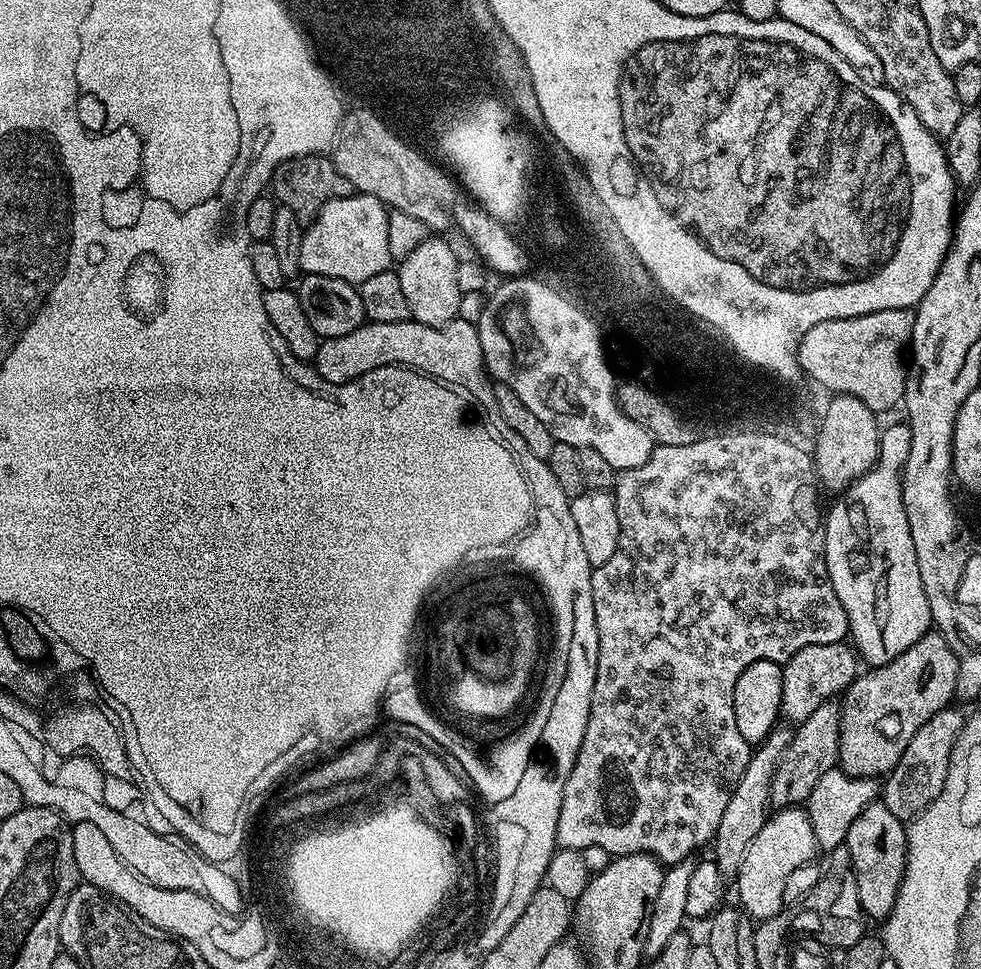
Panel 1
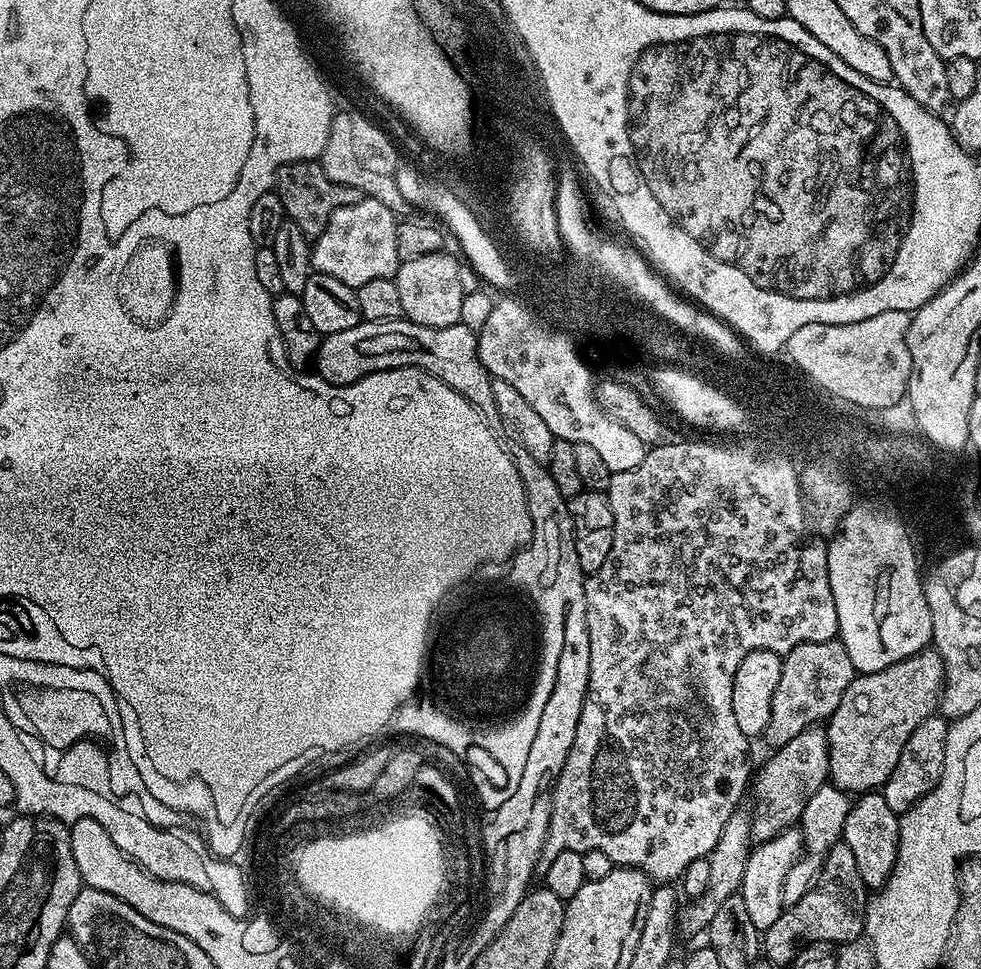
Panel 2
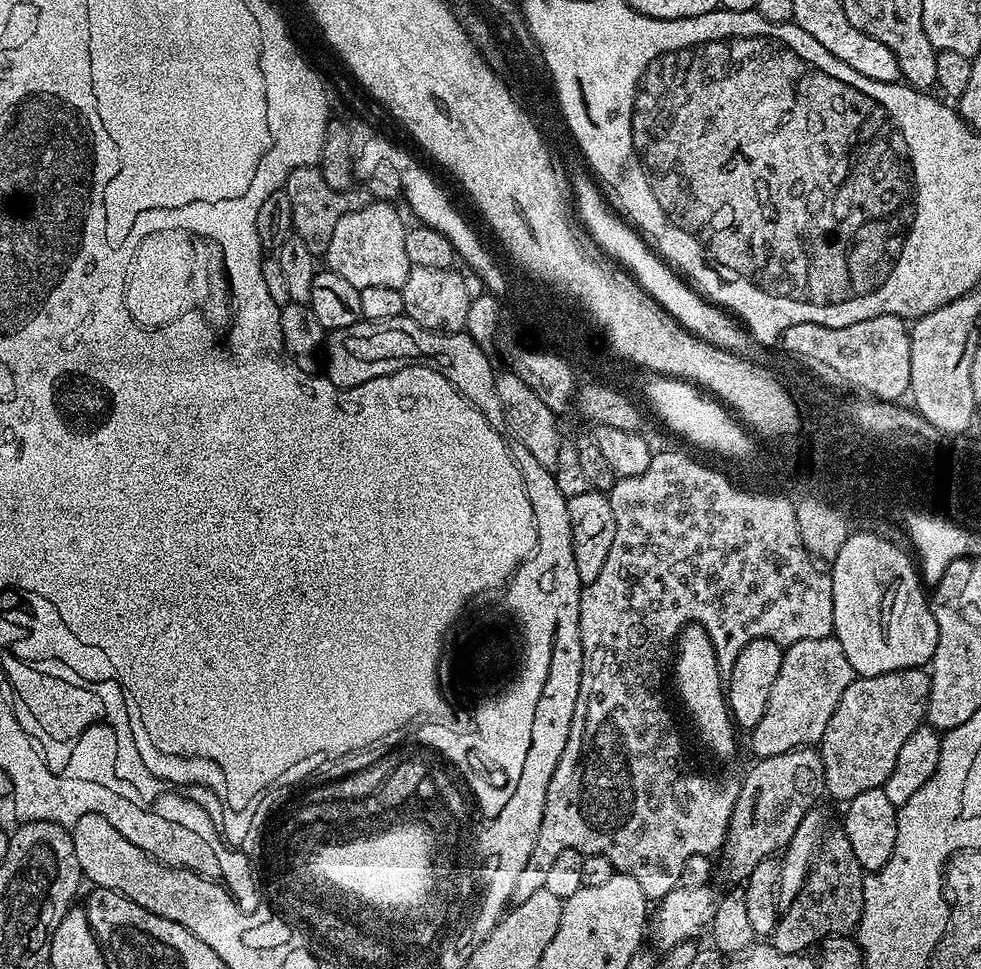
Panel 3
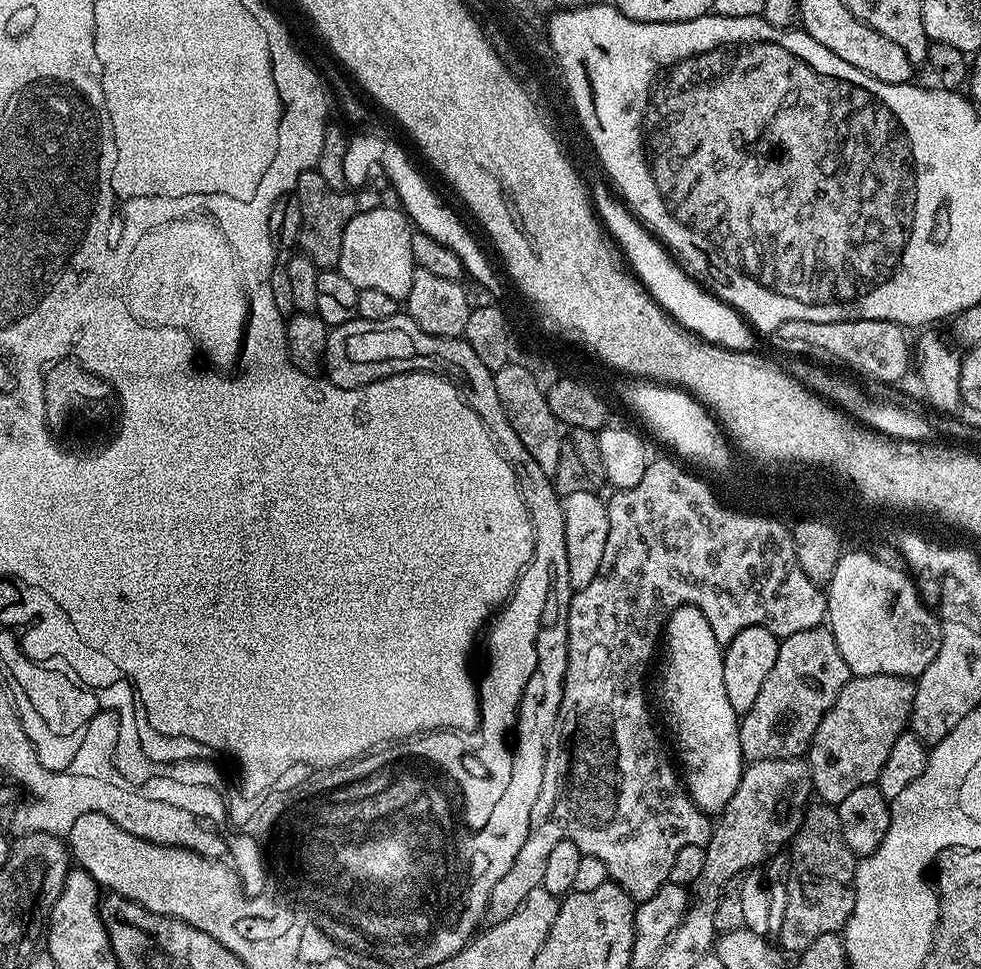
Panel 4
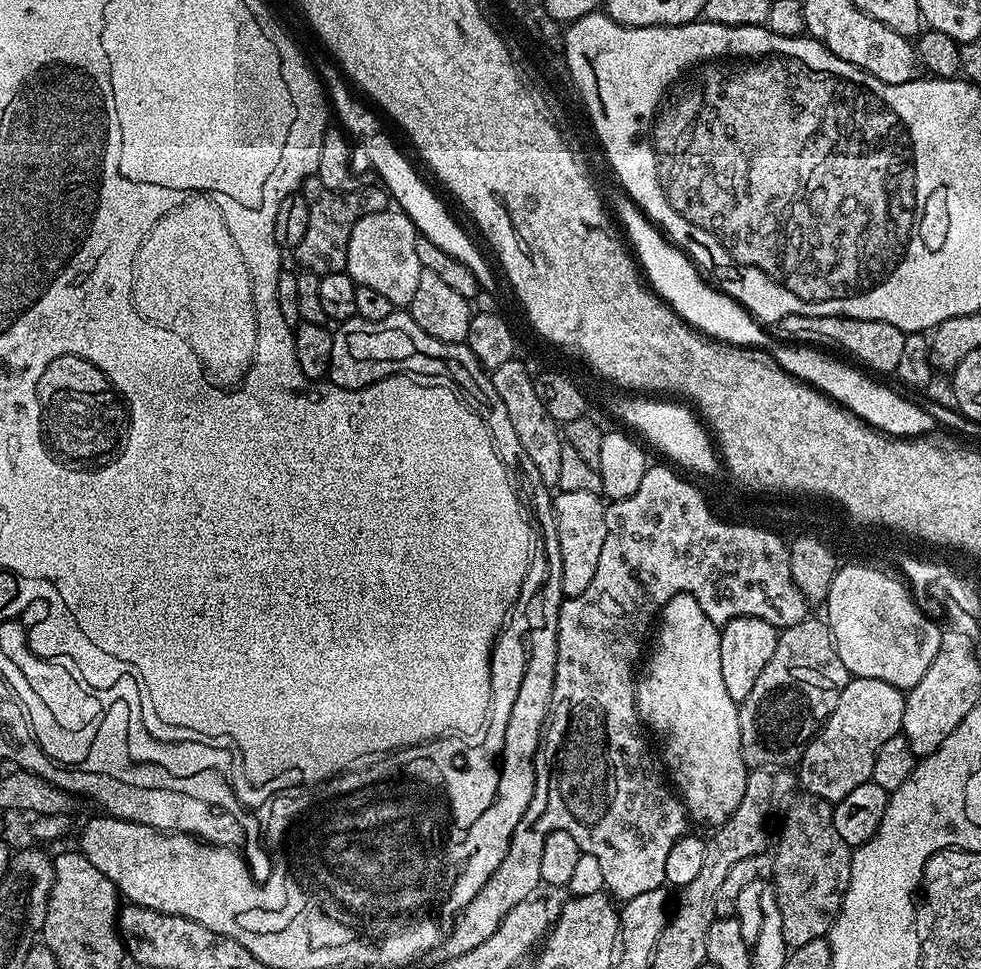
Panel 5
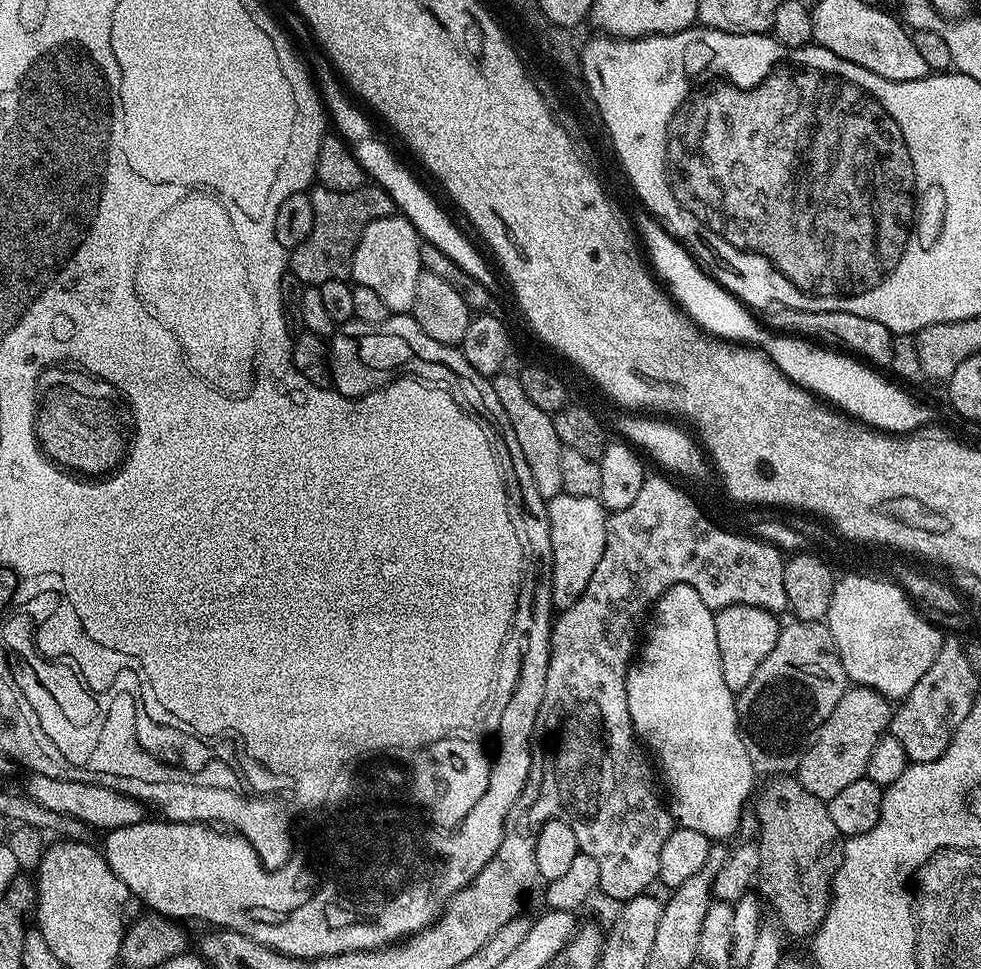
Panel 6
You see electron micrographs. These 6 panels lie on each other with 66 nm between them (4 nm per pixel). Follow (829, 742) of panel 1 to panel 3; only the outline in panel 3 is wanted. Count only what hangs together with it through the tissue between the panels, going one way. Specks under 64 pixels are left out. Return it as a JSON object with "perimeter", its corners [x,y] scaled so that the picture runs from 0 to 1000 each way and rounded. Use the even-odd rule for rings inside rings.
{"perimeter":[[[831,771],[801,774],[801,778],[781,780],[770,787],[754,805],[752,824],[738,865],[736,884],[739,913],[742,914],[757,913],[773,890],[798,880],[818,844],[822,844],[827,834],[833,833],[835,826],[832,825],[841,820],[840,792]]]}

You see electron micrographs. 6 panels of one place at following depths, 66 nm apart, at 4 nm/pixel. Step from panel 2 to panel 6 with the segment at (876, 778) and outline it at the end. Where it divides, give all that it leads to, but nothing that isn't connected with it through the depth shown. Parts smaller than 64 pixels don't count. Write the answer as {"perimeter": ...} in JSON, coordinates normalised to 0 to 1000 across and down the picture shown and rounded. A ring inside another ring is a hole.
{"perimeter":[[[866,708],[854,720],[854,729],[838,745],[838,749],[828,761],[824,773],[818,778],[818,786],[811,792],[809,801],[830,824],[846,827],[861,811],[882,804],[887,778],[891,770],[906,754],[910,738],[910,728],[905,719],[897,718],[887,710]]]}

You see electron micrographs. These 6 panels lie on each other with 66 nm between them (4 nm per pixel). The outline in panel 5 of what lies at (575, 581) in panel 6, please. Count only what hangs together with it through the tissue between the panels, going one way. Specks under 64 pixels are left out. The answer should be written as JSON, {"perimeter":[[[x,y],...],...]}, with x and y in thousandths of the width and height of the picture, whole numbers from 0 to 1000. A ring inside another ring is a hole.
{"perimeter":[[[597,506],[568,507],[563,517],[569,543],[569,563],[573,572],[573,609],[576,616],[588,615],[601,605],[610,589],[614,559],[618,559],[618,520],[612,512],[597,510]]]}

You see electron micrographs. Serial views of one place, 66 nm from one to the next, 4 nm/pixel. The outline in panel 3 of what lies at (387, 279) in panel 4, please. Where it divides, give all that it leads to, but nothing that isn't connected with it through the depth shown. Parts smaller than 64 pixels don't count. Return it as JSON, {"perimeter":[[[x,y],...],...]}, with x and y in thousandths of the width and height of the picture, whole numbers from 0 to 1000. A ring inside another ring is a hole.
{"perimeter":[[[380,208],[369,213],[369,217],[353,221],[353,225],[340,233],[340,246],[336,246],[332,261],[333,276],[349,283],[362,297],[398,295],[407,298],[420,278],[418,266],[414,266],[415,240],[414,230],[402,212]]]}

